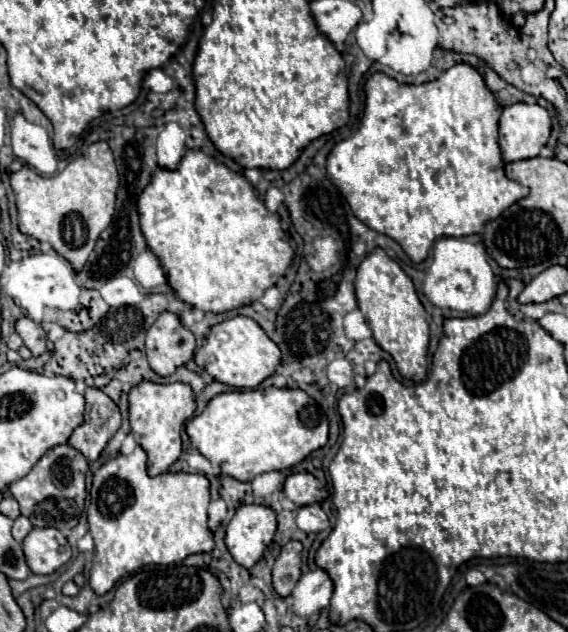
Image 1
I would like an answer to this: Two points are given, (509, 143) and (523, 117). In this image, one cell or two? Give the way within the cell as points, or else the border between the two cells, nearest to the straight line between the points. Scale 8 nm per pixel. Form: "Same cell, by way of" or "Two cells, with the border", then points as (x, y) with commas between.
Same cell, by way of (518, 132)

